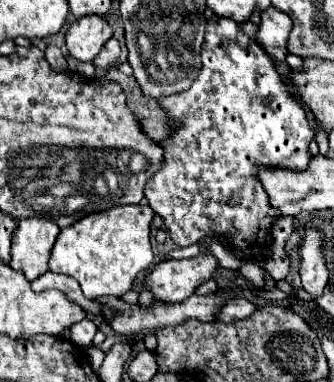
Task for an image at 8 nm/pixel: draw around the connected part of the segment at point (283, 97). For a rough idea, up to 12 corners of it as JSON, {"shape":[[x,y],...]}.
{"shape":[[226,17],[158,103],[148,205],[178,247],[266,255],[280,217],[256,165],[308,167],[314,131]]}

